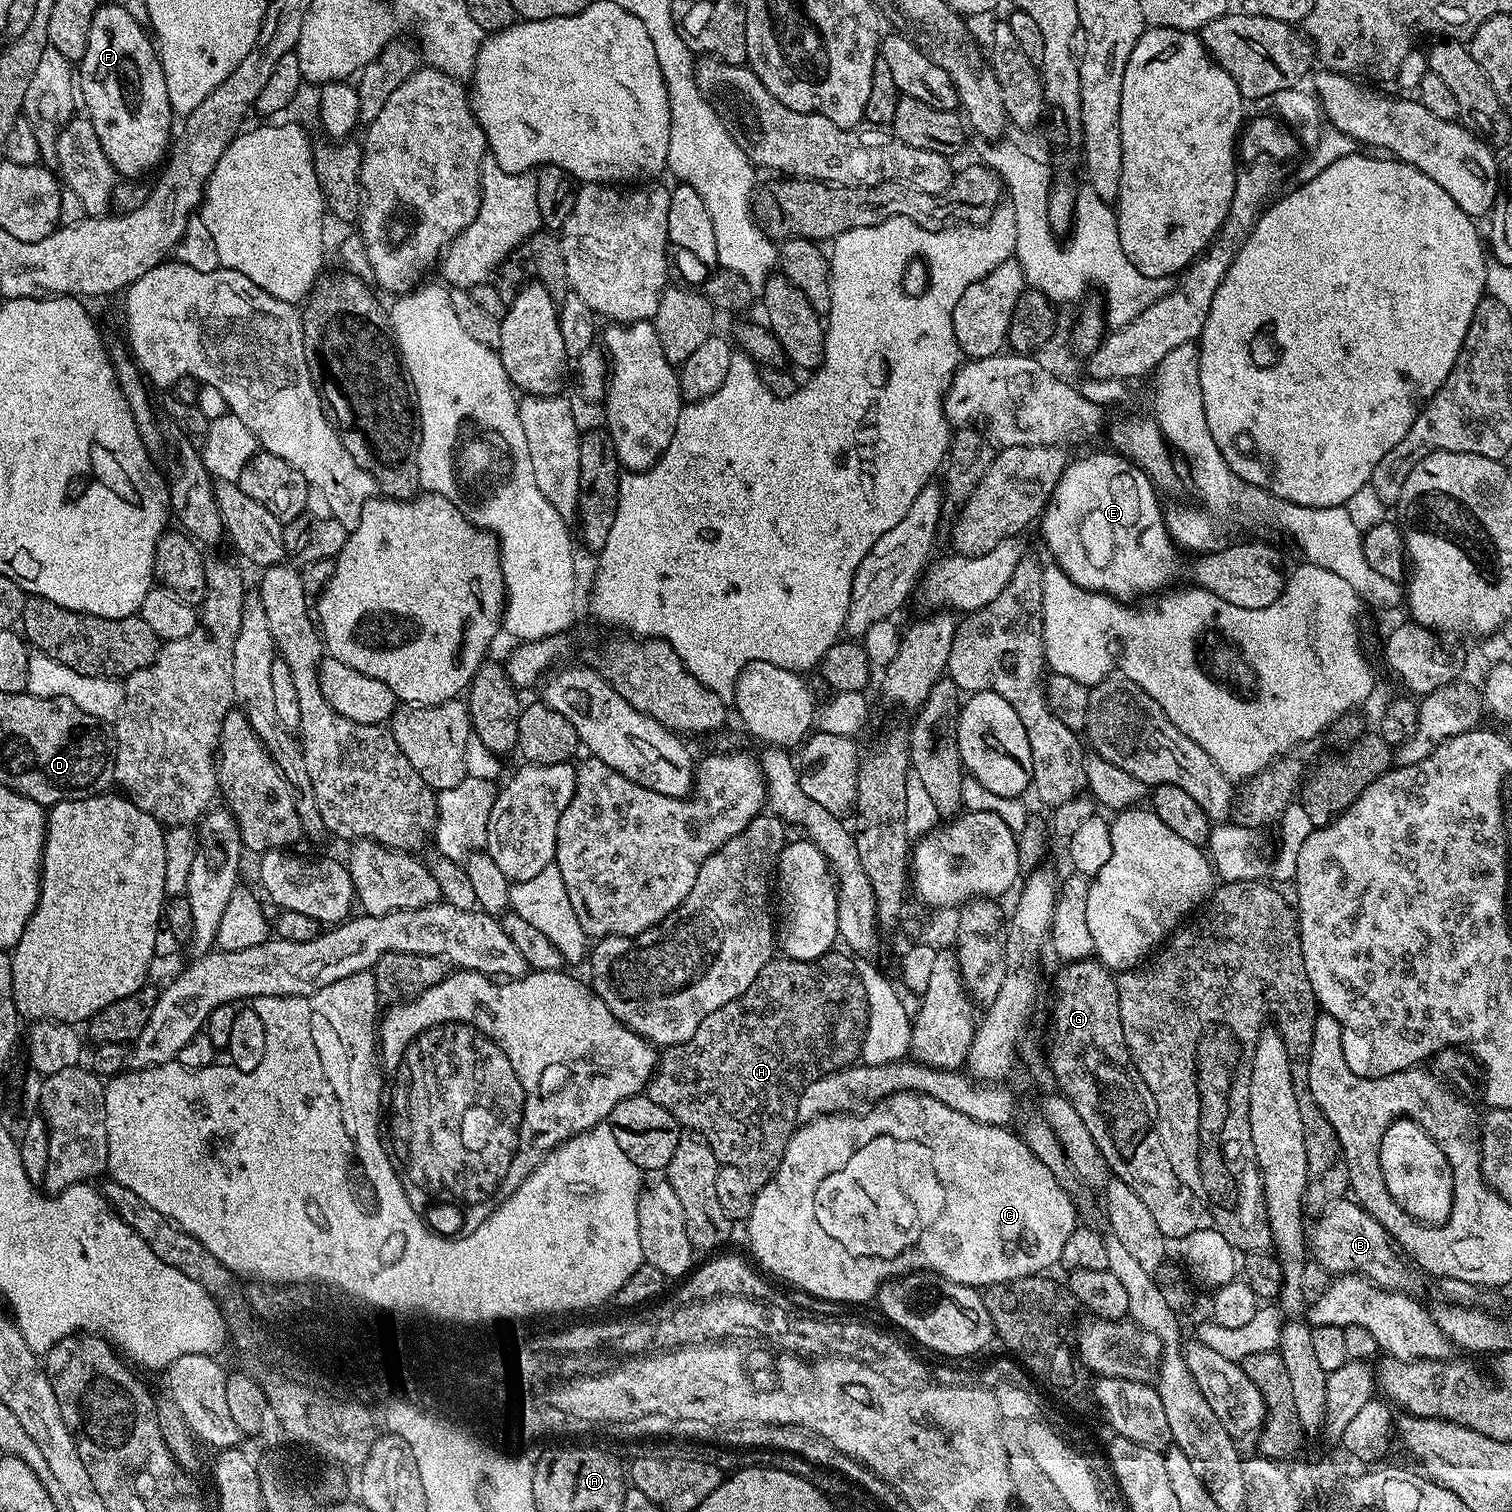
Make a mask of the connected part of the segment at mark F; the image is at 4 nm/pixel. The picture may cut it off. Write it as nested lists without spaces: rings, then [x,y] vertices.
[[[101,3],[92,19],[86,54],[78,61],[78,79],[85,95],[86,115],[115,172],[124,178],[140,178],[165,159],[174,113],[160,54],[145,25],[120,6]]]

